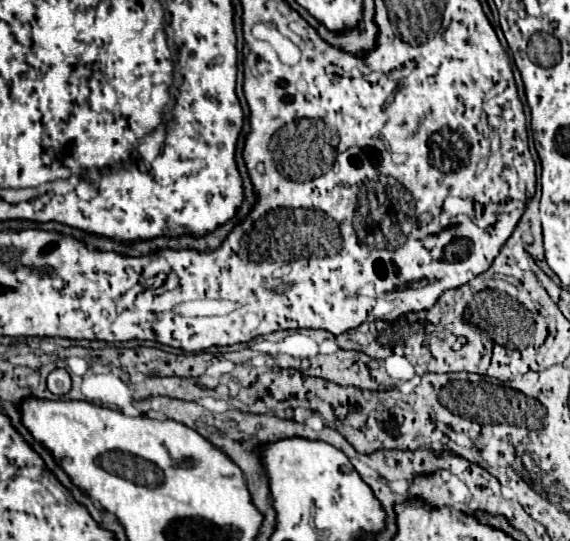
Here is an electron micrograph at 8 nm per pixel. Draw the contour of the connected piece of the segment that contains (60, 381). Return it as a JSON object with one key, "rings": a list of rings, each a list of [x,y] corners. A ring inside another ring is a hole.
{"rings":[[[56,368],[47,377],[47,388],[55,395],[67,394],[72,386],[70,374],[66,369]]]}

